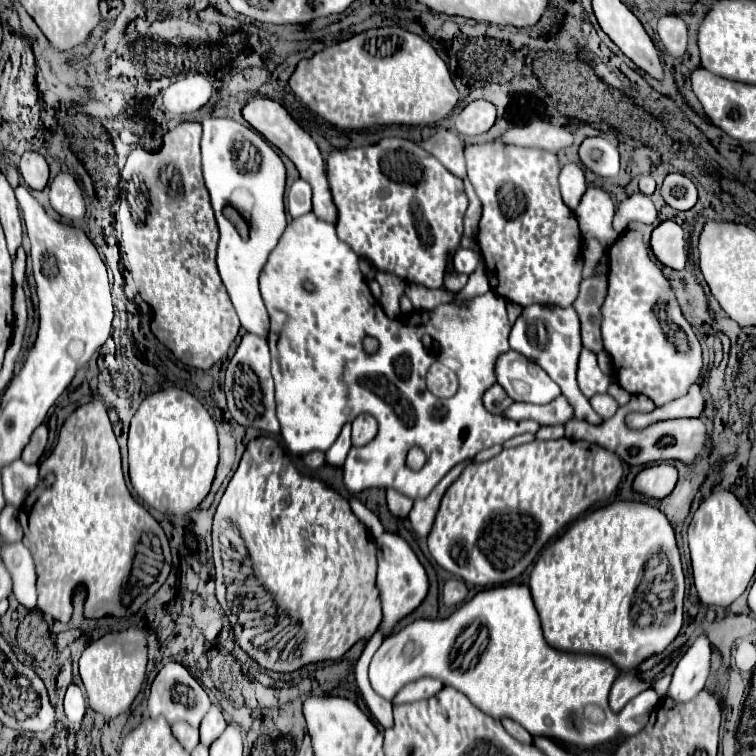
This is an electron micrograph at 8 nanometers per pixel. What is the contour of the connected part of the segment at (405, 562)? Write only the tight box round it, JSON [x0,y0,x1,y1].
[377,531,429,637]

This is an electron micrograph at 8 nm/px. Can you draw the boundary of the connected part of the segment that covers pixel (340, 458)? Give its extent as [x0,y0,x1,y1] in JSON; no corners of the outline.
[325,425,351,469]

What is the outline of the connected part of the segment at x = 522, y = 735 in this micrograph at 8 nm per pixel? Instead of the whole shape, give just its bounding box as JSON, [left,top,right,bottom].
[501,719,533,745]

